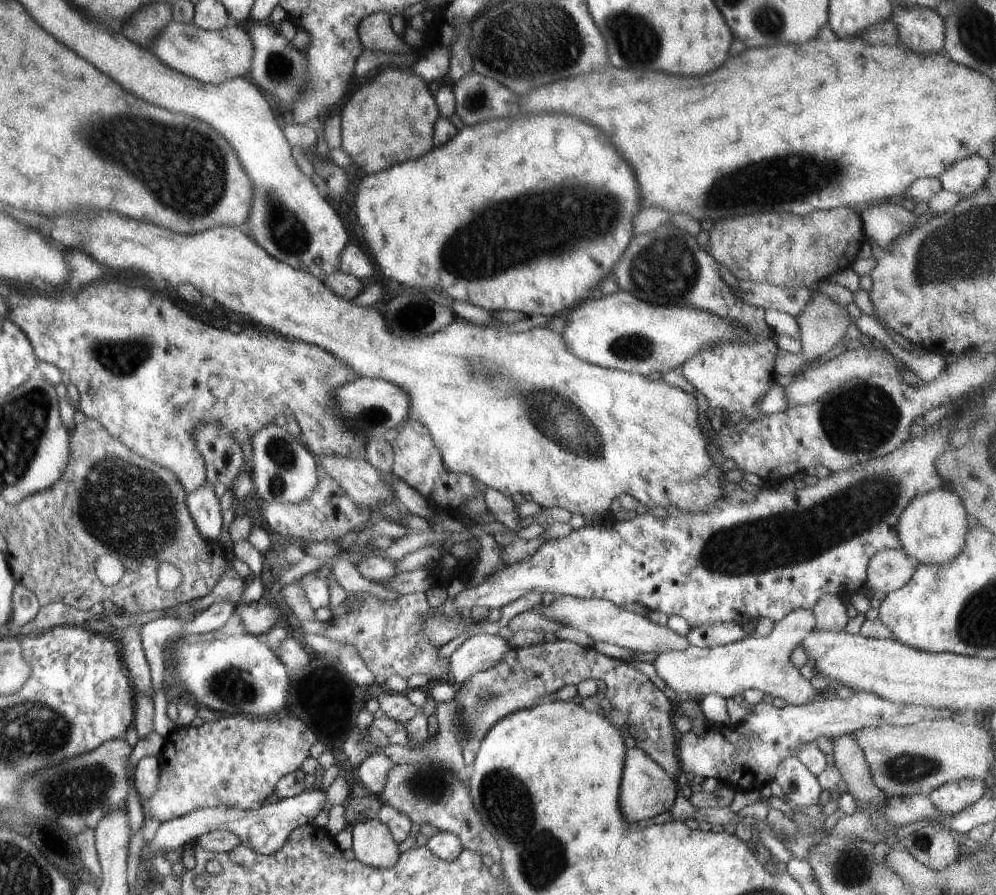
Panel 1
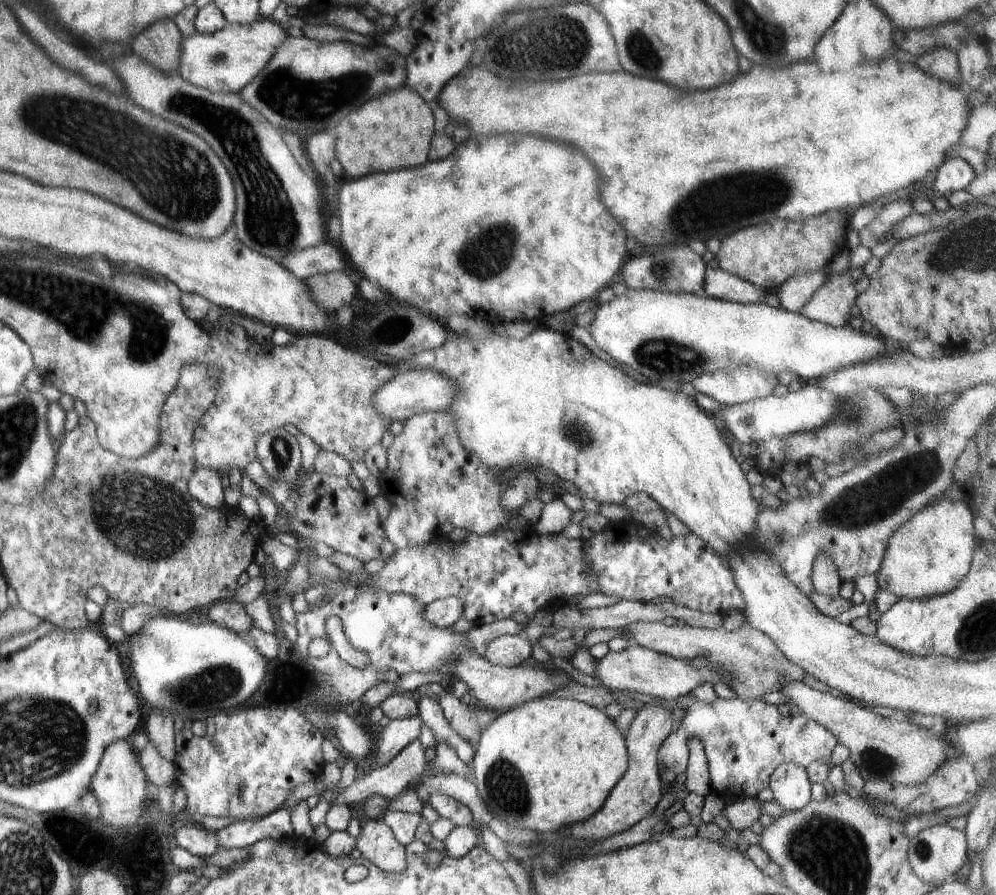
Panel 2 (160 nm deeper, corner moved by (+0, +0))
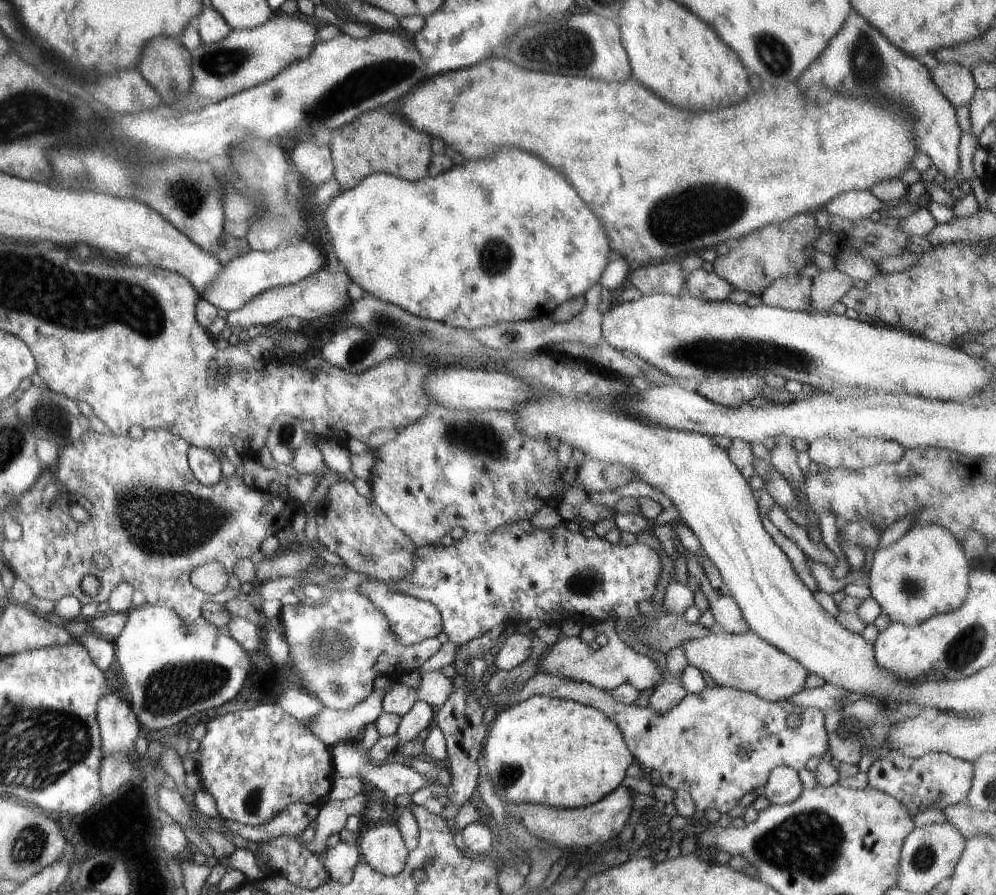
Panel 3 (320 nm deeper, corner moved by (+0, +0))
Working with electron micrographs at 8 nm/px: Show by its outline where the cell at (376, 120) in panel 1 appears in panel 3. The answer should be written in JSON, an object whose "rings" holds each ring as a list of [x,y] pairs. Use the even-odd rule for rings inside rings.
{"rings":[[[386,104],[384,110],[366,112],[362,114],[362,120],[358,116],[354,122],[334,129],[329,149],[333,160],[333,177],[338,180],[342,191],[354,188],[360,180],[376,173],[394,174],[410,182],[428,176],[428,164],[432,158],[430,136],[412,130],[400,116],[394,114],[394,108],[394,104]]]}

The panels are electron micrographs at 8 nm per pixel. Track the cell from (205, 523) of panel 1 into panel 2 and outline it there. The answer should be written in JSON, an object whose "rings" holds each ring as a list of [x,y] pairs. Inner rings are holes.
{"rings":[[[208,467],[196,469],[188,481],[190,494],[208,508],[218,508],[223,504],[224,490],[221,475]]]}

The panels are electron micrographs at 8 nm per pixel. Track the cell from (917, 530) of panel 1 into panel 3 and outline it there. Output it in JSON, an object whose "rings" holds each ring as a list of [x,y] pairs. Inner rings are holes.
{"rings":[[[926,523],[910,528],[894,544],[876,550],[870,560],[868,588],[881,613],[892,623],[912,627],[936,615],[958,610],[968,596],[970,571],[962,543],[944,527]]]}

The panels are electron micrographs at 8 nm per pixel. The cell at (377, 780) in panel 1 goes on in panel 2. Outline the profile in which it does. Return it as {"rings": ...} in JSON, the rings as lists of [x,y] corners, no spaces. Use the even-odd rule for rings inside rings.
{"rings":[[[419,716],[391,720],[388,726],[382,730],[378,752],[376,752],[376,757],[372,759],[374,768],[387,765],[398,756],[399,752],[402,752],[402,749],[411,745],[415,740],[419,740],[422,724]]]}

